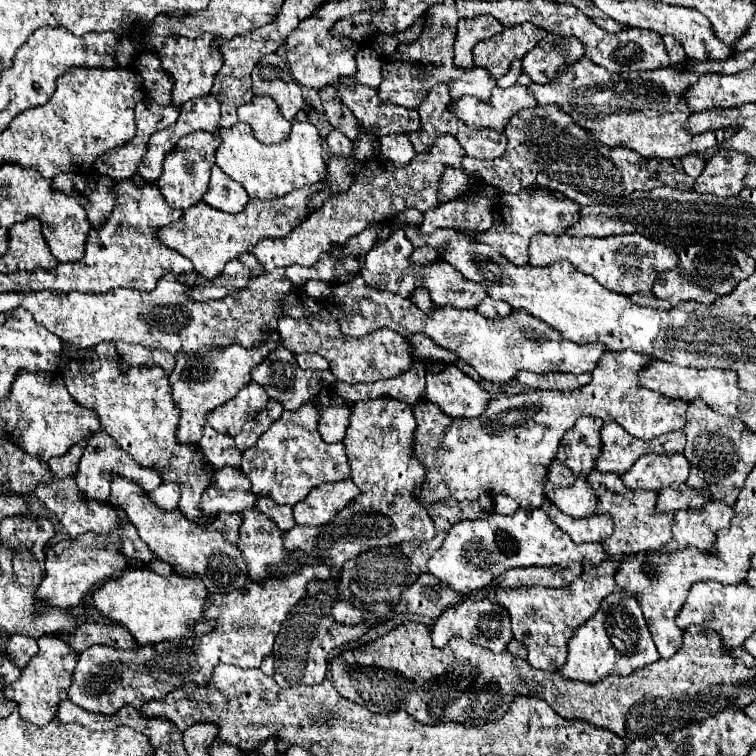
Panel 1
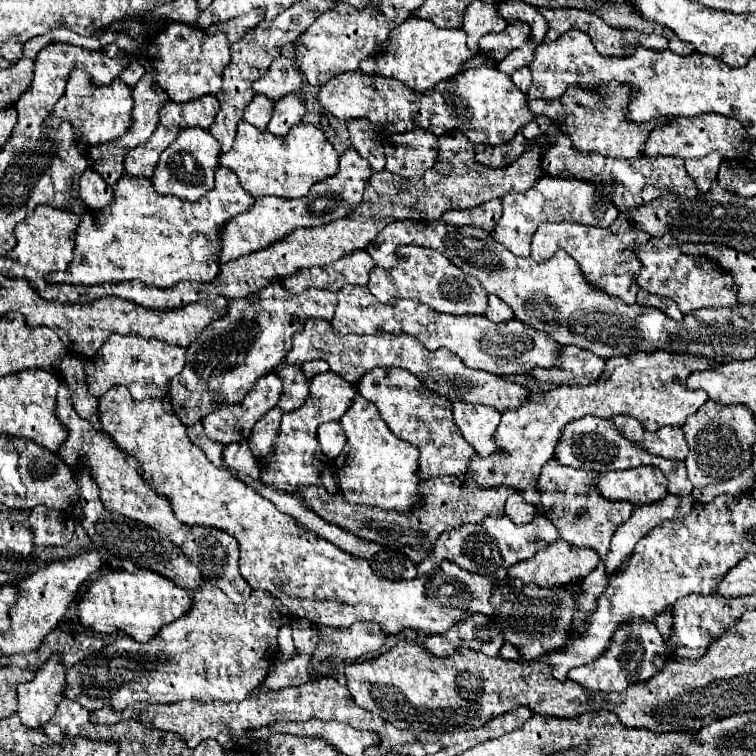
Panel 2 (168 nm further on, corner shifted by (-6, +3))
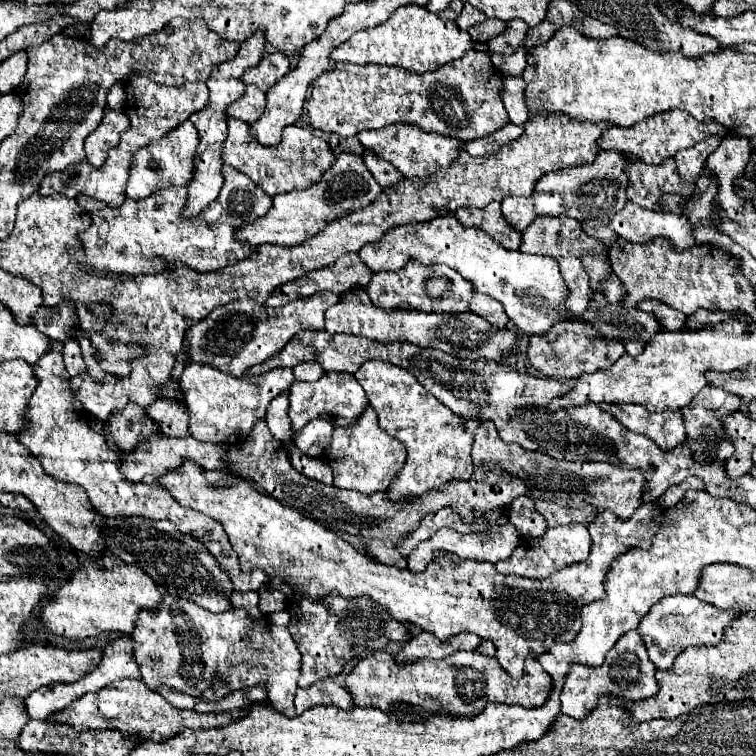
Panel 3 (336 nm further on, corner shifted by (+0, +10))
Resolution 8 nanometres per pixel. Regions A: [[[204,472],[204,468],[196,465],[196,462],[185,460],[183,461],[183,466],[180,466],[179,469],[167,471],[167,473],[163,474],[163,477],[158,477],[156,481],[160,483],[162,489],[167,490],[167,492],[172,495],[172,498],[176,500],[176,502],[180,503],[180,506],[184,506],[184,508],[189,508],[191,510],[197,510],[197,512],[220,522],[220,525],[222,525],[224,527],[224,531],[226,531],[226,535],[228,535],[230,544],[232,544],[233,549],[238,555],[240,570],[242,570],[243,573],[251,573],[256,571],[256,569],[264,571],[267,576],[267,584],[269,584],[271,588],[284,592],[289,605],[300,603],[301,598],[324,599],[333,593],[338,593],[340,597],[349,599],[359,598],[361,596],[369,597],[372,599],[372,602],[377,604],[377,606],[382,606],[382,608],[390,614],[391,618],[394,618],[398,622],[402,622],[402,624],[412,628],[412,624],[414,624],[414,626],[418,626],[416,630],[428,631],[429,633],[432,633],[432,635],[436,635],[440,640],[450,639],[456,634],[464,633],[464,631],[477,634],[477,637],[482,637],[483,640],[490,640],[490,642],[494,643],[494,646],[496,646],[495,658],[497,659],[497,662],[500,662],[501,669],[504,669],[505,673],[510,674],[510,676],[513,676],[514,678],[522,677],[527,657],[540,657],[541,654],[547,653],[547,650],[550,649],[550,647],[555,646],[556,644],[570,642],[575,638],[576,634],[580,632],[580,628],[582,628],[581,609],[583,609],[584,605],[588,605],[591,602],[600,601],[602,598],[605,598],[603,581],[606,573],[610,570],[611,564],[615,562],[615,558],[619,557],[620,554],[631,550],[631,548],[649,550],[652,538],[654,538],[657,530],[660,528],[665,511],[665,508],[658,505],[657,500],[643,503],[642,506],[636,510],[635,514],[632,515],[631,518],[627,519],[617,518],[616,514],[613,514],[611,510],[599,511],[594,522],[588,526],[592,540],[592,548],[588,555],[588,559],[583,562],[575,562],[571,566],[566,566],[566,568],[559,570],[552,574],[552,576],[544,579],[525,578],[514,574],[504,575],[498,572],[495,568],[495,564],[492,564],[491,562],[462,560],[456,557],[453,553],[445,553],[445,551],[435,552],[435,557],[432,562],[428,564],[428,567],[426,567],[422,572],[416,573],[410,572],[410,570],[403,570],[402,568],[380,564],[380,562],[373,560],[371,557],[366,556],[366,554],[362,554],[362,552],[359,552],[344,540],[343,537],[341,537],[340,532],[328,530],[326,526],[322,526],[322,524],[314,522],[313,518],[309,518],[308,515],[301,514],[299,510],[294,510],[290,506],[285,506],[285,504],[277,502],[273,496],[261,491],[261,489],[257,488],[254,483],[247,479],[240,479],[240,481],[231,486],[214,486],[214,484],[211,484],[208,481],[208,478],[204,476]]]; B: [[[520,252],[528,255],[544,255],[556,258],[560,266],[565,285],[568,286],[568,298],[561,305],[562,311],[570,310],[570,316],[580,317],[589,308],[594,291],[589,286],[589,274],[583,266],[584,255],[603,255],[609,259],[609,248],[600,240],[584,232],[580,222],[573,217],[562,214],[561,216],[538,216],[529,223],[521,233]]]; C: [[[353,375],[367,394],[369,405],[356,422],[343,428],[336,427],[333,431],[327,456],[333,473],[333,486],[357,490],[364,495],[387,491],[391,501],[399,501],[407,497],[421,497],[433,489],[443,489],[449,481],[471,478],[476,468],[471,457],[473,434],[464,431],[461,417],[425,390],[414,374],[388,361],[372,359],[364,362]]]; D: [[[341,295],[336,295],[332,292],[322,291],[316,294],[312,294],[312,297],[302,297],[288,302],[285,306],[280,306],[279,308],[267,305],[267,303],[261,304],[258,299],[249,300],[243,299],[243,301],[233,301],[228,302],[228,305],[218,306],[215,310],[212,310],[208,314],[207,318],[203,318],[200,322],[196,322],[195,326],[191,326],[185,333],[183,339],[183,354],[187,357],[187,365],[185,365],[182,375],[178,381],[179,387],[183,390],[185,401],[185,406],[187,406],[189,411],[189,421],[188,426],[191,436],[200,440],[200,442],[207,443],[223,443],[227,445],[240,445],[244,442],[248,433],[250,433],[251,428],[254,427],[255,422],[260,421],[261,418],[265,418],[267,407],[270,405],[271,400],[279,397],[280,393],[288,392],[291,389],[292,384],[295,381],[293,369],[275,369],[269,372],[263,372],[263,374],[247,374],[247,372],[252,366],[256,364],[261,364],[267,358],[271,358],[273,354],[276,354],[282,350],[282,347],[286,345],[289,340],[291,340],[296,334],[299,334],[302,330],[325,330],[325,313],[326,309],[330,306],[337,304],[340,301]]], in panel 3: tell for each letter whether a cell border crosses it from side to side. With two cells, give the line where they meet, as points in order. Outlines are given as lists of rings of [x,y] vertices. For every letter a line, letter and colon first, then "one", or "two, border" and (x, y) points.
A: one
B: one
C: two, border (369, 404), (376, 414), (378, 425), (395, 437), (404, 446), (407, 454), (387, 490)
D: two, border (187, 363), (194, 361), (210, 365), (232, 376), (244, 375)

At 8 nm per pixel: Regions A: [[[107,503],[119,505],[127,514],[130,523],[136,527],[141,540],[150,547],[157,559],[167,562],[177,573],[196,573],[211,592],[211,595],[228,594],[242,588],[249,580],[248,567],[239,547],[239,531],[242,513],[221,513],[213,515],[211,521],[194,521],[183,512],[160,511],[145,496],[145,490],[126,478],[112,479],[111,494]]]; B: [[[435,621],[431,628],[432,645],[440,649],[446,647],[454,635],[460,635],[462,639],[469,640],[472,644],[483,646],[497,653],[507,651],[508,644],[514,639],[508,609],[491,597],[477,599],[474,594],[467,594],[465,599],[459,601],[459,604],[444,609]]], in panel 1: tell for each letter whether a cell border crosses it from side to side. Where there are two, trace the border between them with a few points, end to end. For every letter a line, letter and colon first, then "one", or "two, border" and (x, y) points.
A: one
B: one

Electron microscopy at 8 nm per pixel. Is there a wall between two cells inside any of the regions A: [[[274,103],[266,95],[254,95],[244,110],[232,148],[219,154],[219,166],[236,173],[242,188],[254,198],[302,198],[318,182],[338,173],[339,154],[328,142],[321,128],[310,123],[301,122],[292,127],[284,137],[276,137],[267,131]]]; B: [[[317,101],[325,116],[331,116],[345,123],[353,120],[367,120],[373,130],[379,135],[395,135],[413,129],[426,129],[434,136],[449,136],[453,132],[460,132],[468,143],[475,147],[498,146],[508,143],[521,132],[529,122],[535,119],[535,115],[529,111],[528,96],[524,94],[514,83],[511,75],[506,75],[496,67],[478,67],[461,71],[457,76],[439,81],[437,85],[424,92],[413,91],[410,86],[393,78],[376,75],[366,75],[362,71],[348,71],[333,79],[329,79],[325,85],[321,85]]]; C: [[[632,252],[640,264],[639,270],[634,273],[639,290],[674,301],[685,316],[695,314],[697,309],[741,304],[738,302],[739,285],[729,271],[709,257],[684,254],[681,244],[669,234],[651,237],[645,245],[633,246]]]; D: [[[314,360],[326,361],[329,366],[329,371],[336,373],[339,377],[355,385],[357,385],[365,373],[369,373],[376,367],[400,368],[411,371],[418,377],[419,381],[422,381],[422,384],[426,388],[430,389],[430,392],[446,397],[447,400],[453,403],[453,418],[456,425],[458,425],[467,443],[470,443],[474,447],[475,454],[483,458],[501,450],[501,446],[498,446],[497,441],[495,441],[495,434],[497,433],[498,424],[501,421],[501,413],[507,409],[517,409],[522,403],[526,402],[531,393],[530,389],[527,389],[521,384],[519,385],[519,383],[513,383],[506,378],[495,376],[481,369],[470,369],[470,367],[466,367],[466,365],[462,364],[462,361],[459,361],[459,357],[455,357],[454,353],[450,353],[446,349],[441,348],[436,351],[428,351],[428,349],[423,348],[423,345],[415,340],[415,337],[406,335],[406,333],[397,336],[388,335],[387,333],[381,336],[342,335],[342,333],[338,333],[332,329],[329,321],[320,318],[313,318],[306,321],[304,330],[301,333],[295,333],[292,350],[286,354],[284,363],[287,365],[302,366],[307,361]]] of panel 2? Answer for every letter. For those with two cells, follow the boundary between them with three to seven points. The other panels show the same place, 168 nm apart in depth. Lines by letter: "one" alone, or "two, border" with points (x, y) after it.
A: two, border (242, 120), (254, 125), (266, 130)
B: one
C: one
D: two, border (453, 403), (459, 400), (471, 404), (489, 405), (500, 414)

